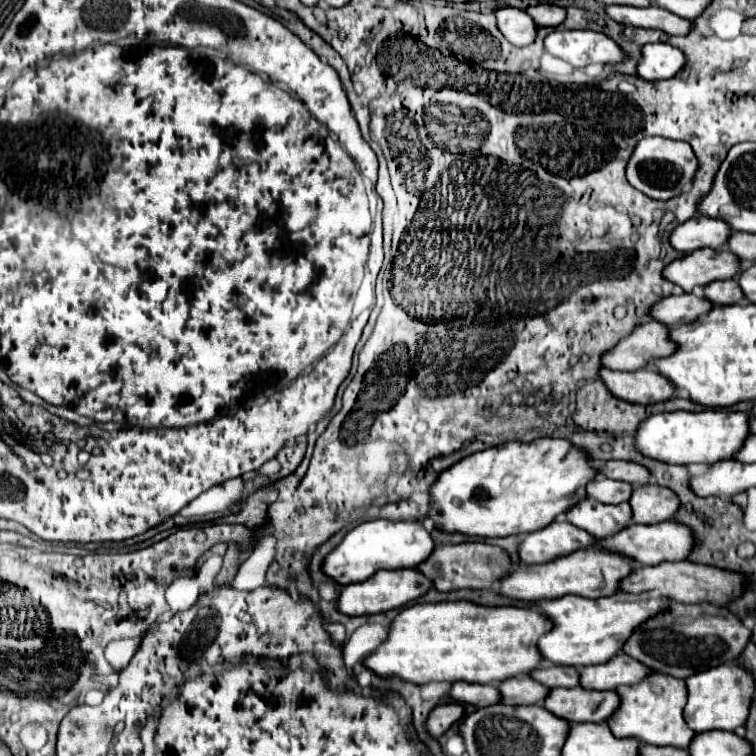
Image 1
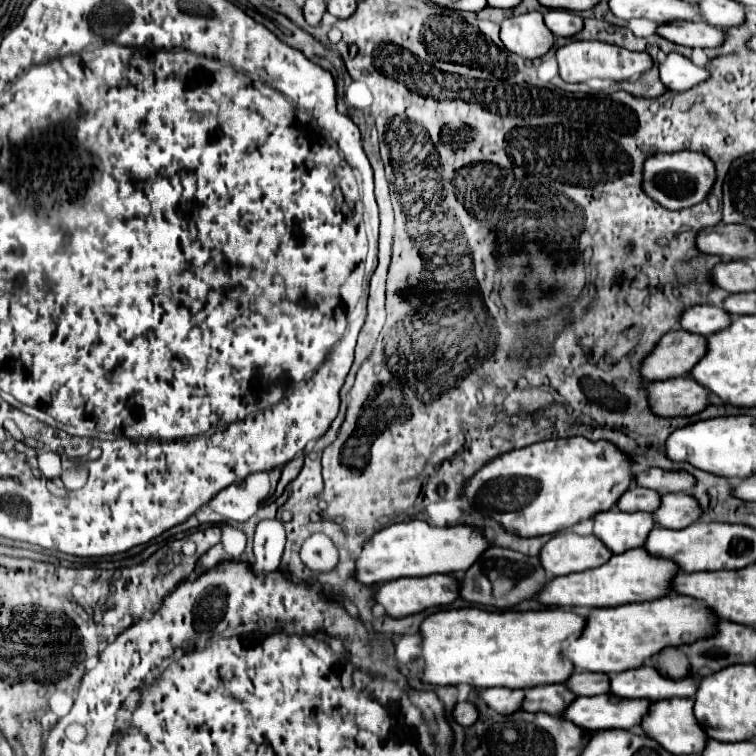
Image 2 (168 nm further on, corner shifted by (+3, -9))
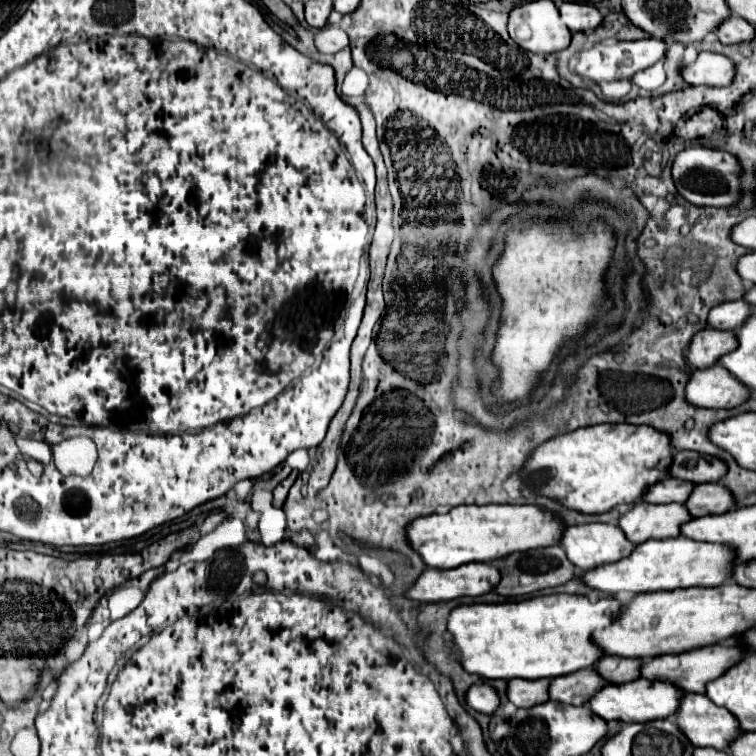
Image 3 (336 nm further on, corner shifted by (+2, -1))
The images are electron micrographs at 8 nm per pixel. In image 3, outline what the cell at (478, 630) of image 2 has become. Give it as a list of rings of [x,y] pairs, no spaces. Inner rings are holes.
[[[572,594],[536,596],[497,604],[462,604],[450,612],[448,632],[458,648],[460,664],[470,674],[488,680],[556,678],[590,668],[602,656],[590,636],[594,630],[608,626],[618,610],[620,602],[614,598],[590,602],[584,596]]]

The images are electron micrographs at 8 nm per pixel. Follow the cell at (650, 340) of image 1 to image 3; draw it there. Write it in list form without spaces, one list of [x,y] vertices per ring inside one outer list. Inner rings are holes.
[[[714,328],[700,330],[692,340],[690,346],[686,348],[686,364],[696,370],[696,368],[710,368],[718,362],[718,358],[730,350],[734,350],[736,338],[732,332],[720,332]]]

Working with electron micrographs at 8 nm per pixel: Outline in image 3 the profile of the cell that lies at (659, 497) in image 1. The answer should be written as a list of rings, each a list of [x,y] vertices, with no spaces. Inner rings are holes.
[[[696,484],[694,492],[686,500],[686,508],[692,516],[706,516],[706,514],[722,514],[734,506],[730,490],[722,488],[720,484]]]

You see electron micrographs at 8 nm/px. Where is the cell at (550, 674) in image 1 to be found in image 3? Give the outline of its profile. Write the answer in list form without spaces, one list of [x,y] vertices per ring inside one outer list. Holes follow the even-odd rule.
[[[602,656],[592,670],[596,670],[608,684],[624,684],[630,680],[640,678],[640,664],[644,660],[632,660],[632,658],[618,658],[618,656]]]

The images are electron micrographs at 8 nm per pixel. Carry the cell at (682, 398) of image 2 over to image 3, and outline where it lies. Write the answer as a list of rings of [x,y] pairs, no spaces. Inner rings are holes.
[[[722,366],[694,370],[686,384],[686,402],[698,408],[736,408],[748,398],[748,388]]]

